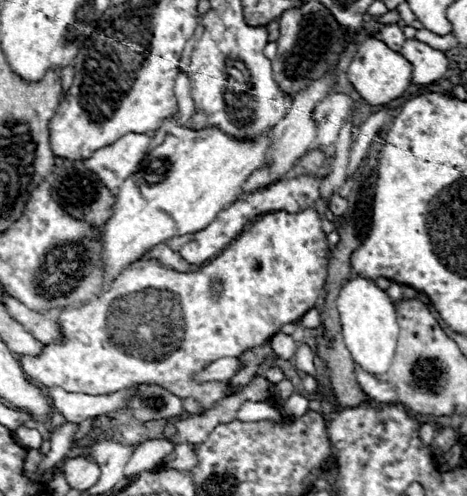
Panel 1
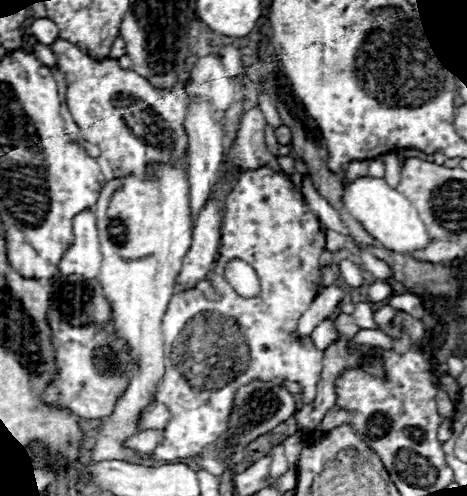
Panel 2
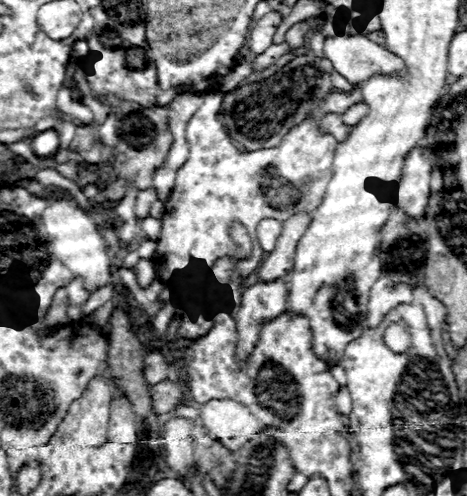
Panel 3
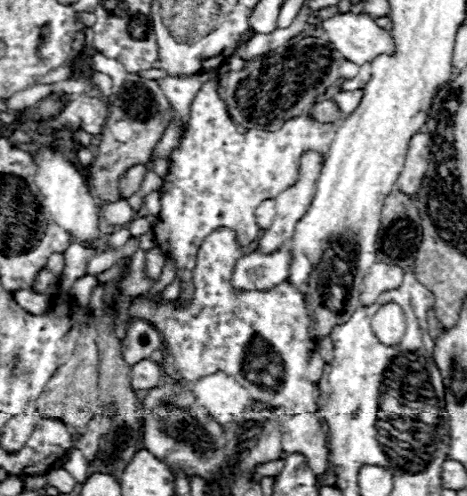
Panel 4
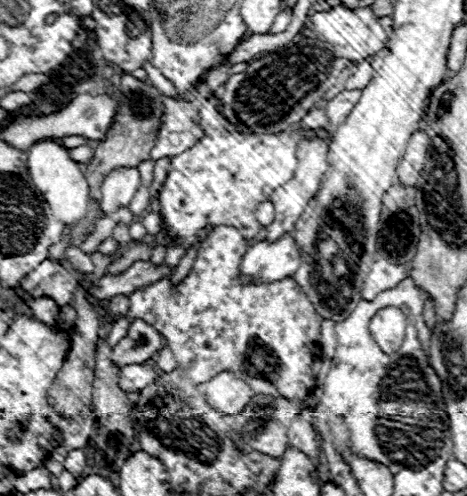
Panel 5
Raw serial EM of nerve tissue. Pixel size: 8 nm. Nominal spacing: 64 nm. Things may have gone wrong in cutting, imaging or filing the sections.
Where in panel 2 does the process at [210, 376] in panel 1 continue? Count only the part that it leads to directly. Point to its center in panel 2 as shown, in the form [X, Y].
[326, 303]

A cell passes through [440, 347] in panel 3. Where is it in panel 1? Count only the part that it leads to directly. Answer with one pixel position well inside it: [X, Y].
[124, 76]

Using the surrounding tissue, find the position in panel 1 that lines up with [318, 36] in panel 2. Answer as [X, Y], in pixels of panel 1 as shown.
[432, 153]

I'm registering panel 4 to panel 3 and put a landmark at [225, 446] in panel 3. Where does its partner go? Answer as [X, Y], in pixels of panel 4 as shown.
[209, 423]

